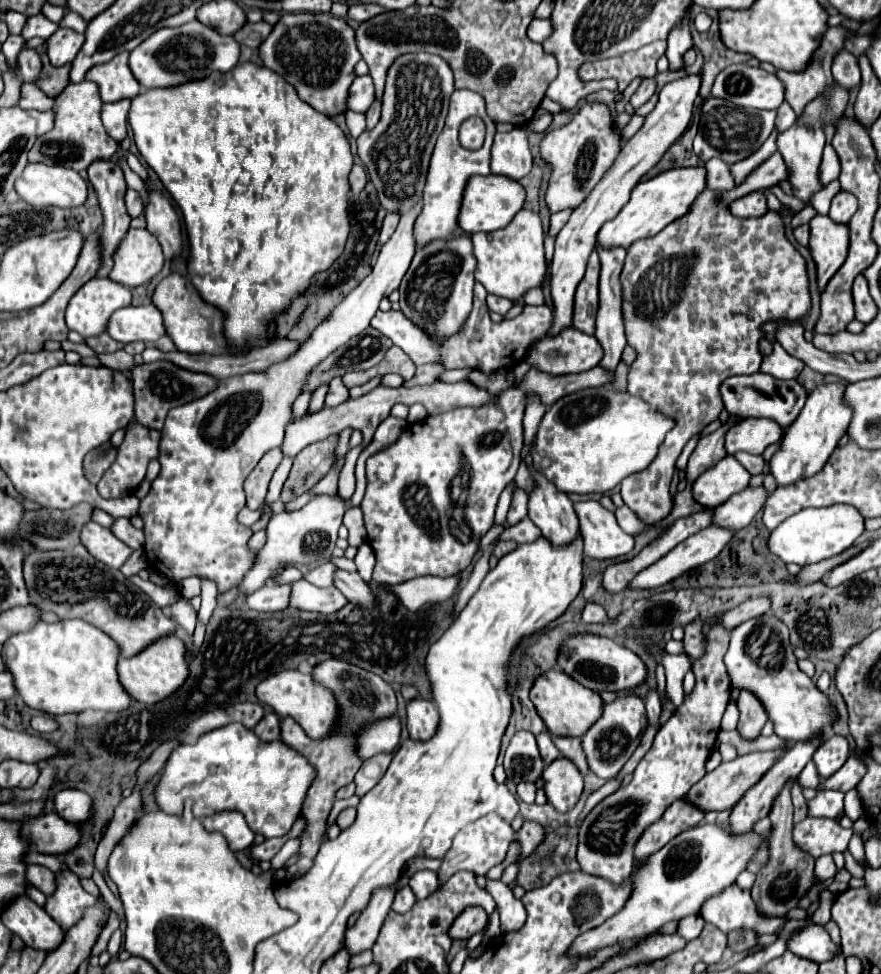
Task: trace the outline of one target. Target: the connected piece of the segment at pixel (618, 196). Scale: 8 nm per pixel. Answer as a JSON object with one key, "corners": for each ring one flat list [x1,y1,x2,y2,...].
{"corners":[[692,74,678,78,674,82,668,82,660,94,658,94,658,104,656,108,646,116,644,126,632,136,632,140,624,142,620,148,618,158,614,164,606,170,602,180,594,186,590,196,572,212,568,224,558,232,556,236,556,250,552,258,552,300,554,300,554,324,548,330,548,334,558,334,562,328,572,324,572,308,574,308,574,292,576,286,580,284,586,264,590,258,590,252,596,248,596,232,602,228,604,222,610,218,616,218,616,214,622,210,622,206,630,200,632,188,638,184,638,180,654,168,664,152,684,134,692,120,694,112,694,102,698,98,702,76]]}

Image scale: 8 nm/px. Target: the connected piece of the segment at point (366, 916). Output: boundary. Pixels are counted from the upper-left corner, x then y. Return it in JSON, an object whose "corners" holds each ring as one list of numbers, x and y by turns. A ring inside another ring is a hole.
{"corners":[[396,886,380,888,374,892,370,904,366,906,366,910,362,910,356,924,346,930,342,948,350,948,352,956,364,950,372,950,374,940,378,940,378,932,382,930,382,924,392,908,394,894,396,894]]}

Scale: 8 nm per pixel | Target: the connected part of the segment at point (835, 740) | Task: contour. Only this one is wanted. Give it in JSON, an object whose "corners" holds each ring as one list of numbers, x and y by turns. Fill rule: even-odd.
{"corners":[[832,736,824,744,820,744,812,758,818,768,820,778,824,780,824,778,830,778,834,772,838,772,844,766,844,762,848,760,848,752,850,748,844,736]]}

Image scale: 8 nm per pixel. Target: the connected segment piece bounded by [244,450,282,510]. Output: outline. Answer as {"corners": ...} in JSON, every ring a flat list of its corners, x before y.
{"corners":[[276,450,266,452,264,458,258,462,258,466,252,470,252,474,246,478,244,492,246,492,246,506,250,510,258,510,264,504,270,478,280,462,282,462,282,452]]}

